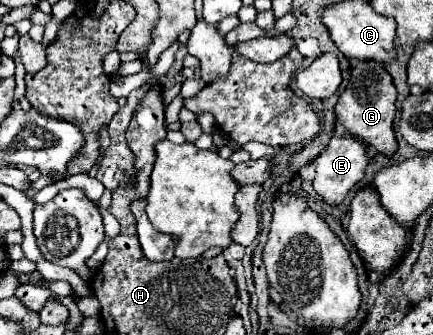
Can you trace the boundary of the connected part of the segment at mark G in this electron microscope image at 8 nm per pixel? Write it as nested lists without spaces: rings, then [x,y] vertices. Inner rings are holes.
[[[363,61],[353,67],[347,89],[341,93],[335,105],[335,113],[339,123],[343,123],[353,137],[375,147],[383,155],[393,155],[397,149],[395,133],[393,133],[393,121],[397,113],[395,99],[397,99],[395,85],[391,75],[385,71],[385,67],[375,61]]]

